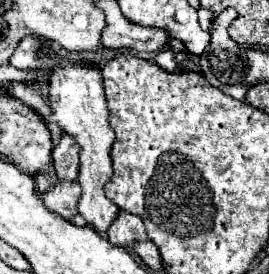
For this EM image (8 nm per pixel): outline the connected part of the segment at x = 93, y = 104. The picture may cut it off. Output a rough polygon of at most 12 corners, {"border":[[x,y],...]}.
{"border":[[58,53],[50,123],[80,141],[78,213],[100,235],[120,209],[104,193],[116,135],[100,67]]}

